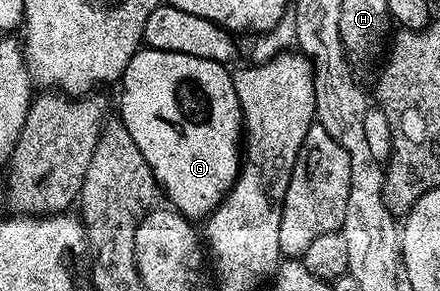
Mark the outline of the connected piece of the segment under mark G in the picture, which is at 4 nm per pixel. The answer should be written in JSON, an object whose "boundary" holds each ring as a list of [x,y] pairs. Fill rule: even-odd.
{"boundary":[[[142,47],[132,55],[122,73],[121,85],[120,120],[128,135],[132,135],[136,147],[140,147],[140,155],[148,159],[154,180],[164,190],[164,197],[166,193],[171,201],[167,202],[187,219],[209,217],[233,189],[240,172],[240,138],[244,133],[244,122],[231,70],[220,61]]]}

